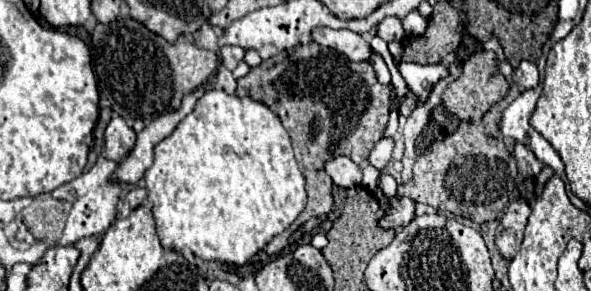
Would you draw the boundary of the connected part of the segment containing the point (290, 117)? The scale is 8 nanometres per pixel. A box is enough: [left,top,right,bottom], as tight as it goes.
[235,43,391,255]

